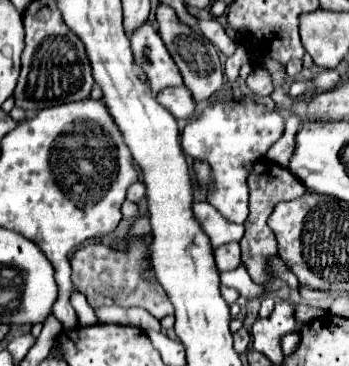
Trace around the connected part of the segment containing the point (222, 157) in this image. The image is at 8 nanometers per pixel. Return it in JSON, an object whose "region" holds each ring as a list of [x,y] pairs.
{"region":[[[252,98],[234,102],[212,102],[206,110],[190,120],[182,130],[182,150],[194,160],[208,162],[212,174],[212,188],[206,196],[228,222],[242,224],[248,218],[248,184],[246,178],[256,162],[260,162],[268,148],[282,136],[284,120],[280,114],[266,110]]]}

